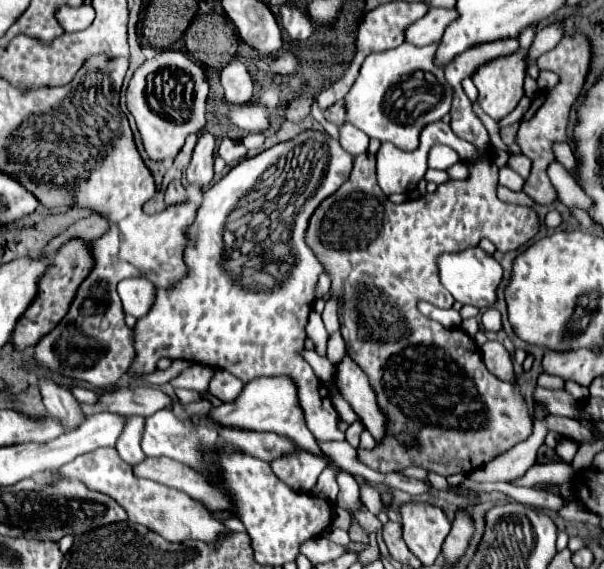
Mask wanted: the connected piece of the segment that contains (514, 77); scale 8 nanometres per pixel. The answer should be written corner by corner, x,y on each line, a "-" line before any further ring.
525,51
495,59
473,75
473,83
479,91
479,107
495,121
505,119
523,97
525,79

